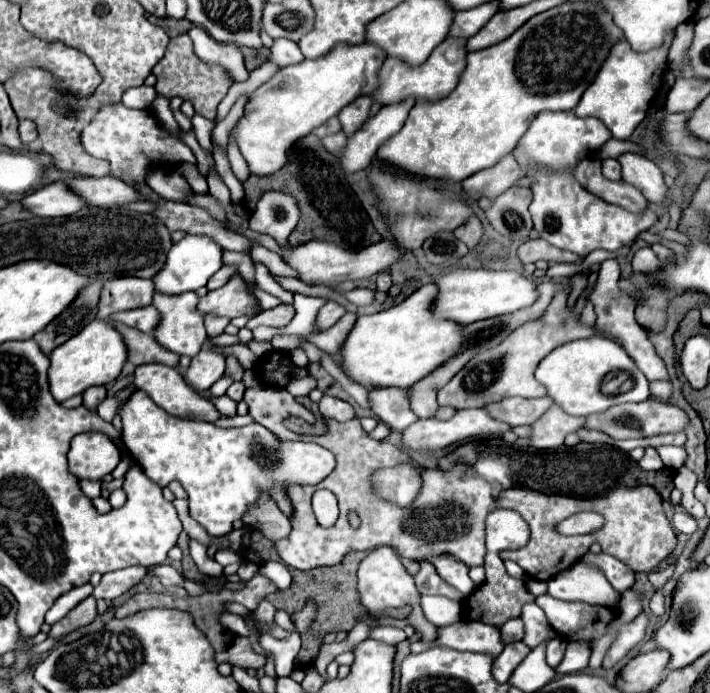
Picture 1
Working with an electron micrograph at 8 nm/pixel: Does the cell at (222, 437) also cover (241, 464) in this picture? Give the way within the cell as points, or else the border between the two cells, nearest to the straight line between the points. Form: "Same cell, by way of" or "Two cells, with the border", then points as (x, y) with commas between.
Same cell, by way of (238, 466)

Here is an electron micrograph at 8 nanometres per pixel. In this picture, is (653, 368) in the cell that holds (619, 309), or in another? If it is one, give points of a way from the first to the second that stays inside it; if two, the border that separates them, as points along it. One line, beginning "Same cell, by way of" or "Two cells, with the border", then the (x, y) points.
Same cell, by way of (633, 353)

